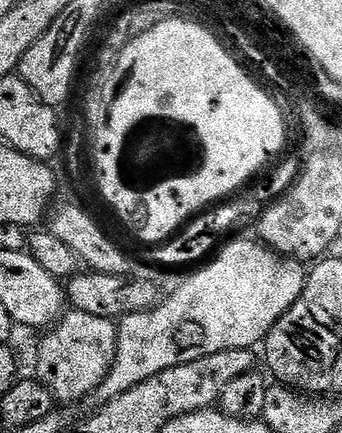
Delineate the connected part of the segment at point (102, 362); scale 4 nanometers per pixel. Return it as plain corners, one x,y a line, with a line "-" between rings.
75,310
65,311
64,315
40,336
38,350
37,377
52,392
52,397
61,405
72,404
83,396
91,397
106,378
110,366
116,361
116,320
98,318
98,314
86,314

